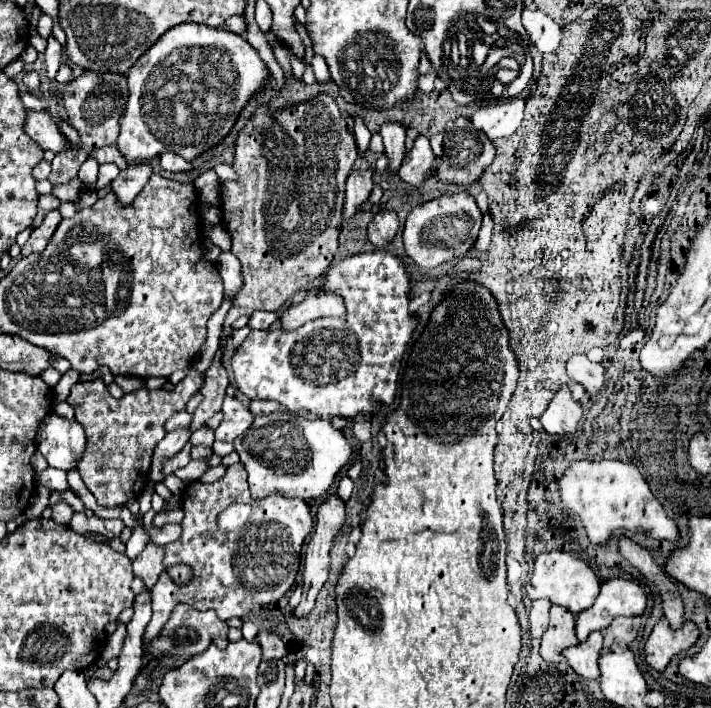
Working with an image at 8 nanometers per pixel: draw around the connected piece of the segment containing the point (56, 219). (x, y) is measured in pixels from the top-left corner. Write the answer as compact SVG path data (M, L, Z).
M52 210L52 212L44 218L42 226L36 228L36 230L30 234L28 242L22 246L20 256L30 256L30 254L34 254L34 252L42 252L42 250L48 246L48 242L50 242L50 238L52 238L56 226L60 224L60 220L62 220L60 212L58 212L58 210Z

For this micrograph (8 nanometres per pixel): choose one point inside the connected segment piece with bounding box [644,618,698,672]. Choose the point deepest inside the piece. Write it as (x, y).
(664, 643)

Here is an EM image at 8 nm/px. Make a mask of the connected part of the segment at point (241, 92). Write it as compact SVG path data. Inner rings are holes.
M186 22L186 26L178 26L174 30L168 30L154 44L154 48L150 48L146 54L142 54L142 58L138 58L138 62L130 68L126 78L128 78L128 102L120 118L120 134L116 140L116 148L120 150L120 154L124 156L128 164L152 160L164 152L174 152L188 162L202 156L206 150L220 144L230 134L244 106L270 84L268 66L262 62L258 52L244 40L244 36L228 32L228 30L210 30L208 26L194 26L192 22ZM190 74L198 74L198 82L204 80L204 86L208 92L208 104L198 100L198 114L194 114L192 106L188 104L172 106L170 98L174 96L160 94L160 88L166 82L176 80L176 76L190 76Z

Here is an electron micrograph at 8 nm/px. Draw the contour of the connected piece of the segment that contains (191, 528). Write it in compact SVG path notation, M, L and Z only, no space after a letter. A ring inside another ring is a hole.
M240 462L228 466L226 474L212 484L192 482L184 492L182 510L182 534L176 542L164 546L164 570L150 590L152 620L142 636L144 648L160 636L176 604L188 604L200 612L214 610L222 620L232 616L244 618L256 606L276 604L292 588L300 568L302 542L314 528L310 506L300 498L290 500L282 494L272 494L264 500L254 500L248 490L246 470ZM234 502L250 504L252 514L242 530L222 532L216 524L218 514ZM176 564L188 564L192 568L188 584L176 584L168 576L168 568Z

